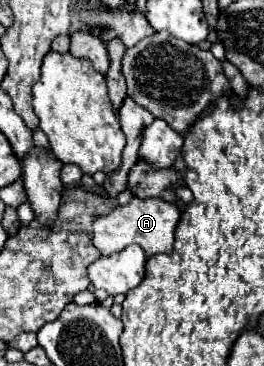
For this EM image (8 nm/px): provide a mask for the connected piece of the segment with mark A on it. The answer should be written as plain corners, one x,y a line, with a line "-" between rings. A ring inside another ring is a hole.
132,198
128,206
118,206
114,212
108,216
100,216
94,220
94,246
104,254
110,256
118,250
124,250
130,244
138,244
144,248
146,256
154,254
170,254
174,250
174,230
180,218
178,206
164,202
160,198
150,198
150,200
140,200

